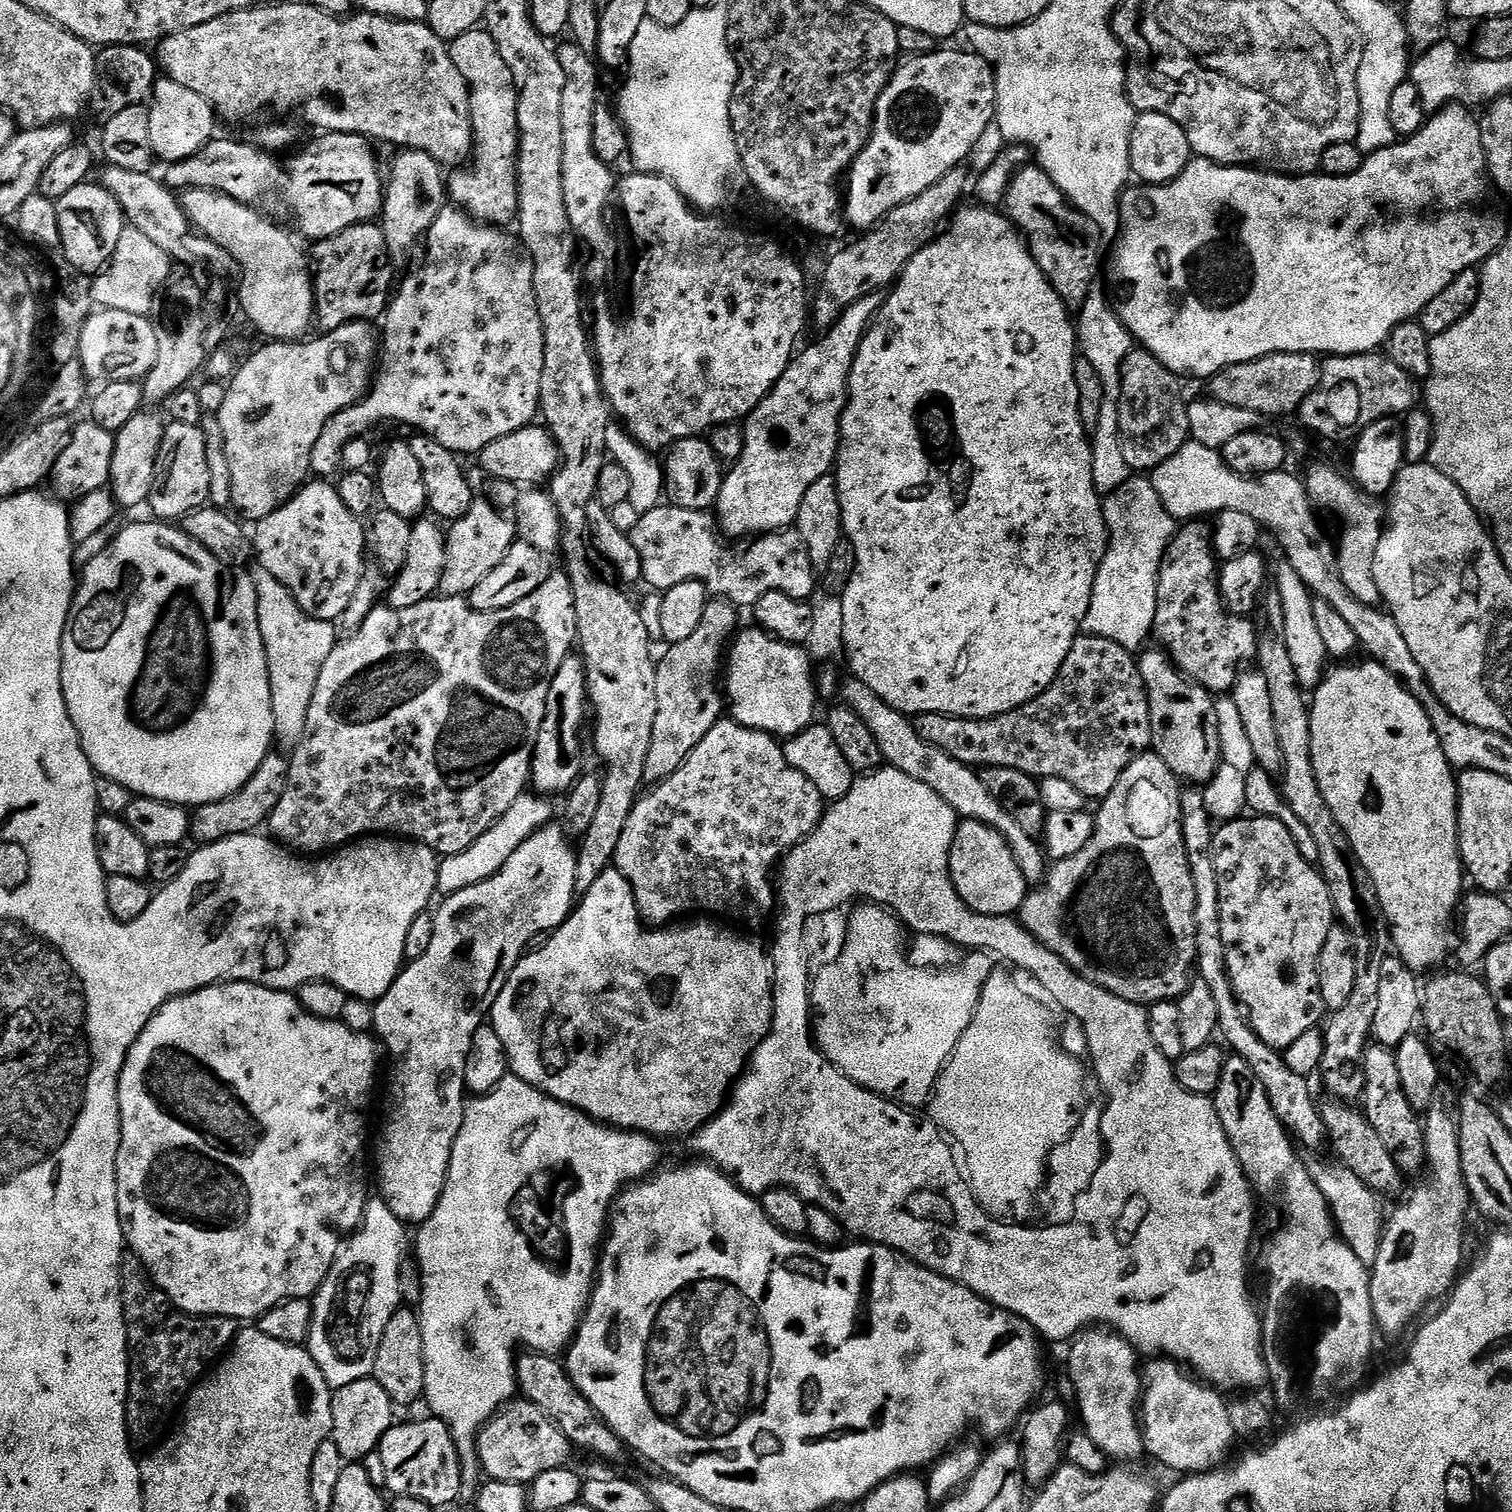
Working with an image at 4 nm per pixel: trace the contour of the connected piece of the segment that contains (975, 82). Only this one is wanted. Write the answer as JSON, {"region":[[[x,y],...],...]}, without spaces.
{"region":[[[937,50],[927,52],[924,56],[913,56],[905,59],[897,67],[896,71],[892,73],[892,80],[888,83],[883,94],[881,94],[876,107],[876,125],[872,128],[872,137],[868,140],[868,144],[865,146],[862,154],[858,156],[846,173],[846,220],[851,227],[852,224],[854,227],[860,228],[859,230],[876,227],[885,216],[890,214],[890,210],[910,202],[910,198],[922,194],[922,190],[926,190],[926,186],[934,186],[934,182],[938,182],[938,178],[942,178],[942,174],[946,174],[951,168],[961,167],[965,163],[964,159],[971,154],[972,147],[987,134],[988,127],[990,129],[993,127],[996,119],[996,73],[993,72],[992,65],[987,64],[975,52],[971,50],[963,51],[943,52],[943,50]]]}

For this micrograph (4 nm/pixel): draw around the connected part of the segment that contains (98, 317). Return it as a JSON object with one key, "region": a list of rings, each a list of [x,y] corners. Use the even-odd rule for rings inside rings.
{"region":[[[104,308],[96,310],[85,324],[82,332],[79,363],[84,363],[84,372],[92,380],[107,382],[109,380],[140,380],[154,366],[154,358],[158,358],[158,328],[146,316],[126,314],[126,310]]]}

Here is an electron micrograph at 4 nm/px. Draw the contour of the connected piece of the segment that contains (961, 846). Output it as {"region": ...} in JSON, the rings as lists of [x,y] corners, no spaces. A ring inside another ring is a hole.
{"region":[[[961,819],[956,825],[954,842],[950,846],[950,878],[964,905],[983,916],[1015,917],[1030,891],[1030,881],[1018,868],[1018,862],[1004,835],[978,820]]]}

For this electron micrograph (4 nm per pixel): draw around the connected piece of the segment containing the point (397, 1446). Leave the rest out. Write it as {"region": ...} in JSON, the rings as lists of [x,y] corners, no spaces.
{"region":[[[427,1418],[428,1420],[412,1420],[409,1424],[396,1422],[380,1440],[379,1453],[386,1470],[386,1489],[393,1497],[405,1496],[418,1498],[429,1504],[434,1510],[440,1510],[447,1504],[452,1504],[460,1496],[460,1488],[465,1487],[464,1467],[460,1464],[460,1455],[452,1432],[443,1420]]]}

